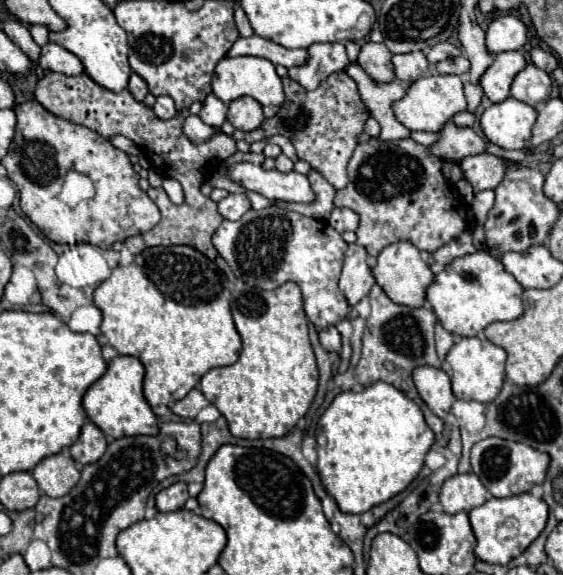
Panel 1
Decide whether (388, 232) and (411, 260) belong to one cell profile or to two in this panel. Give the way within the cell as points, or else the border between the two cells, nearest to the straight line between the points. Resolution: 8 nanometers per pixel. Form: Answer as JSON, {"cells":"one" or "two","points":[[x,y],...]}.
{"cells":"two","points":[[371,269],[377,265],[376,256],[391,243],[410,241],[412,245],[415,245],[422,252]]}

